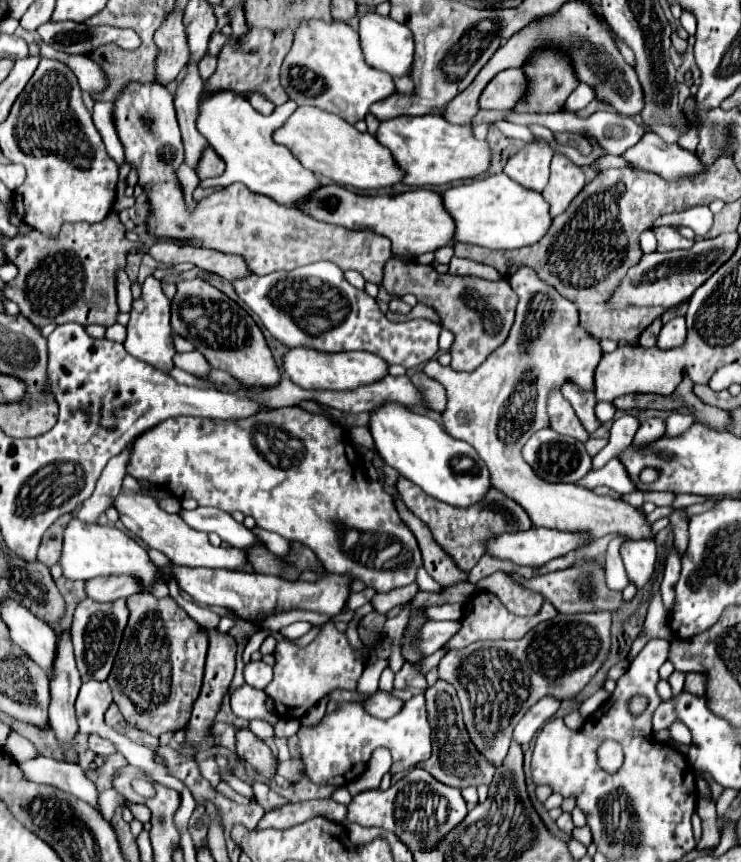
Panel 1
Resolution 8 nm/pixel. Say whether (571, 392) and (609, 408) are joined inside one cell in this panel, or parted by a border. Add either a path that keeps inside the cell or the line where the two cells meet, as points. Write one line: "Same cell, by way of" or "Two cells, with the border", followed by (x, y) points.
Two cells, with the border (598, 401), (597, 406), (595, 407), (595, 413), (597, 418), (601, 420), (602, 425)

